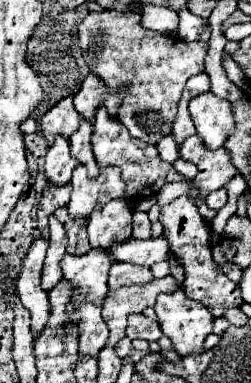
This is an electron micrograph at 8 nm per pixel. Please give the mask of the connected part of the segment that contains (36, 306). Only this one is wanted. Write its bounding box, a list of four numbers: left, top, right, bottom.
[16,238,50,334]

